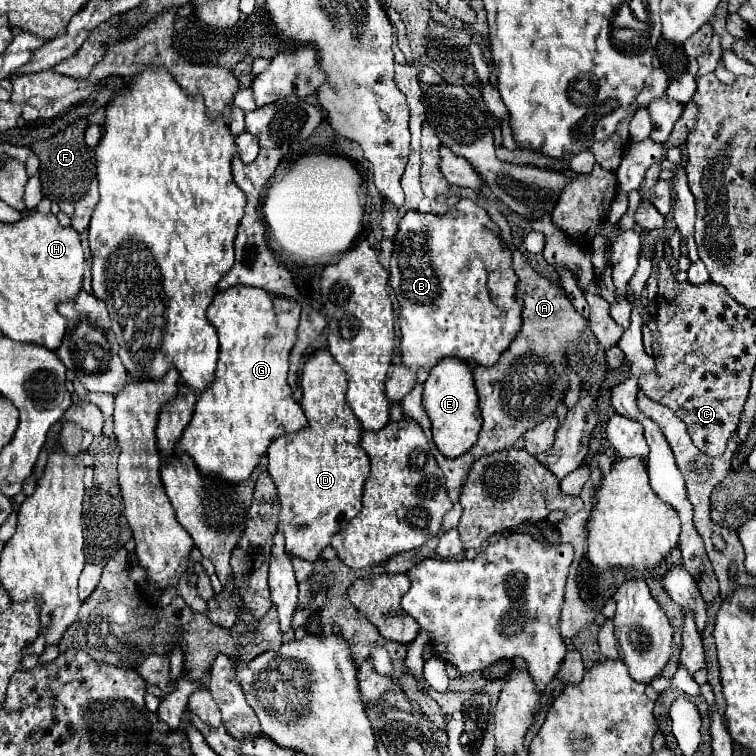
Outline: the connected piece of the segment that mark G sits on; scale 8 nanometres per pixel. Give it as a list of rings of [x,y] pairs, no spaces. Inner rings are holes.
[[[239,285],[215,293],[213,303],[207,309],[207,317],[219,333],[219,361],[215,379],[199,395],[193,419],[175,445],[175,453],[189,453],[201,473],[219,475],[223,479],[229,479],[229,483],[239,483],[251,475],[251,471],[259,463],[259,457],[267,453],[267,447],[273,439],[285,433],[299,431],[307,425],[301,405],[293,401],[291,387],[287,385],[289,351],[295,343],[299,313],[301,305],[297,301],[273,295],[257,287]]]

